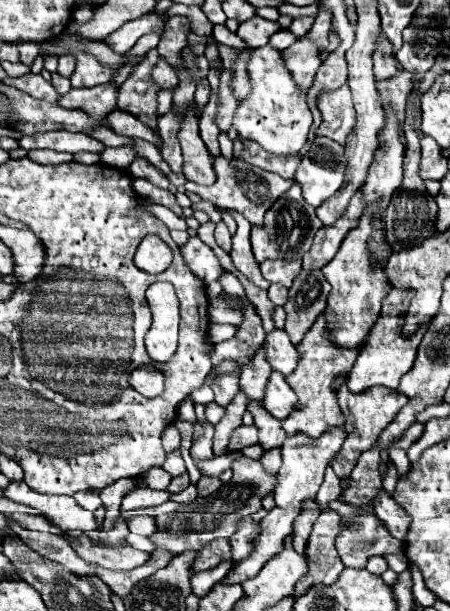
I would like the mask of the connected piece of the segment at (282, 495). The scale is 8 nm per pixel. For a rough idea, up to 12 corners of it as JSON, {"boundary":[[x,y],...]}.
{"boundary":[[343,428],[319,440],[287,436],[275,508],[247,558],[221,584],[255,578],[283,550],[301,502],[313,498],[341,450]]}

